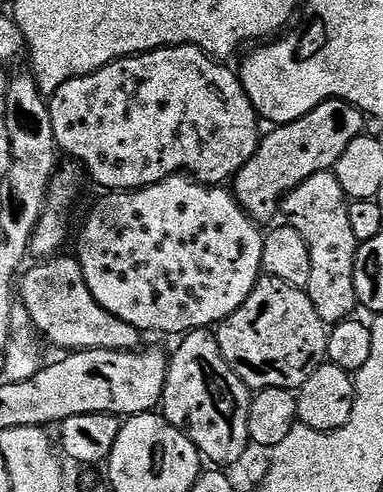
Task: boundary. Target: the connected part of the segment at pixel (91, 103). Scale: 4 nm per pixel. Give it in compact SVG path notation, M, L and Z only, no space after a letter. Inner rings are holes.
M170 45L167 49L154 49L148 53L137 53L134 57L123 57L120 61L109 63L89 75L69 79L61 87L57 87L57 91L50 94L49 97L55 142L58 143L60 150L66 156L68 153L69 156L76 157L76 159L71 159L78 162L85 170L85 173L85 168L87 168L88 175L97 184L104 185L104 190L107 191L144 189L146 185L155 185L167 177L182 173L190 175L194 180L204 185L222 186L224 183L230 182L235 174L241 171L241 167L245 167L245 163L249 163L249 159L253 159L261 140L261 132L259 133L261 118L256 113L249 95L245 95L243 85L239 81L238 72L234 68L230 69L227 65L230 64L212 57L211 54L206 53L195 45Z

